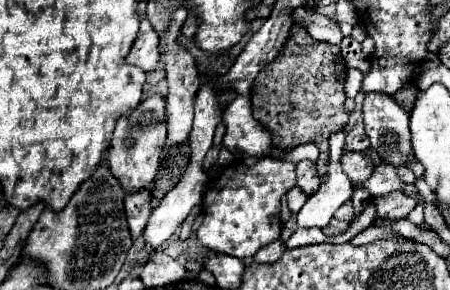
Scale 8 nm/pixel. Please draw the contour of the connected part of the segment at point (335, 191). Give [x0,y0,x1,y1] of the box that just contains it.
[297,127,353,229]

